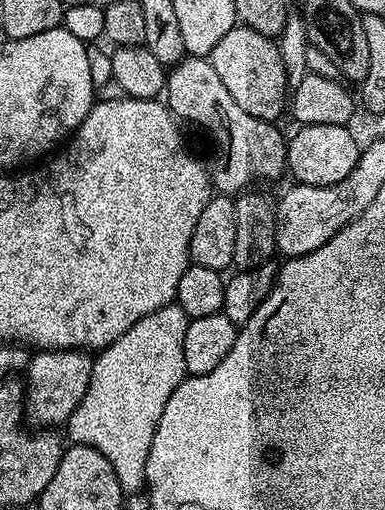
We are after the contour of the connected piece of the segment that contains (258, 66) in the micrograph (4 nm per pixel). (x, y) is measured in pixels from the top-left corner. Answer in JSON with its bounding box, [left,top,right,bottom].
[208,26,288,122]

